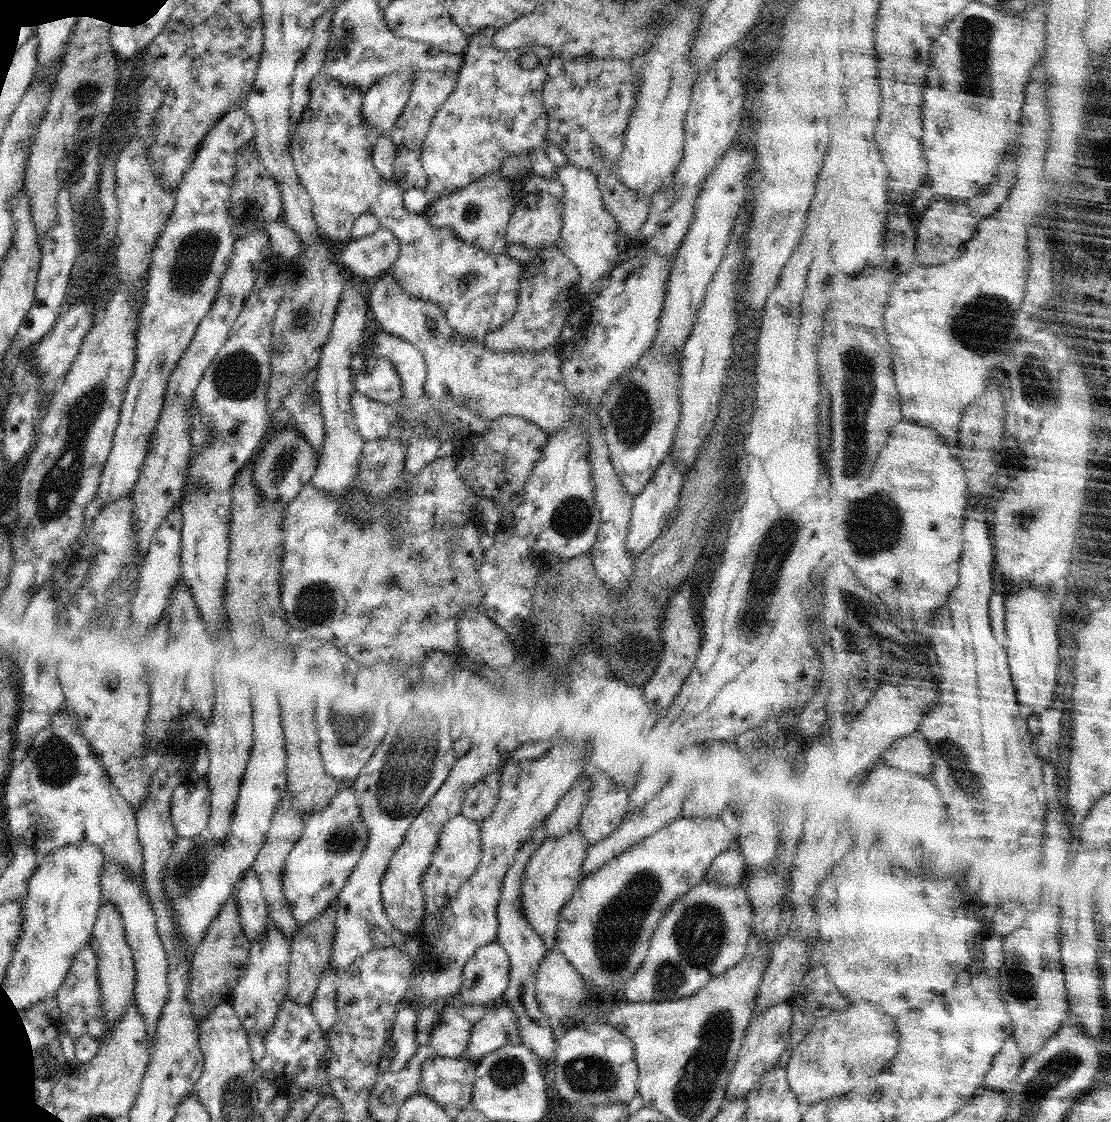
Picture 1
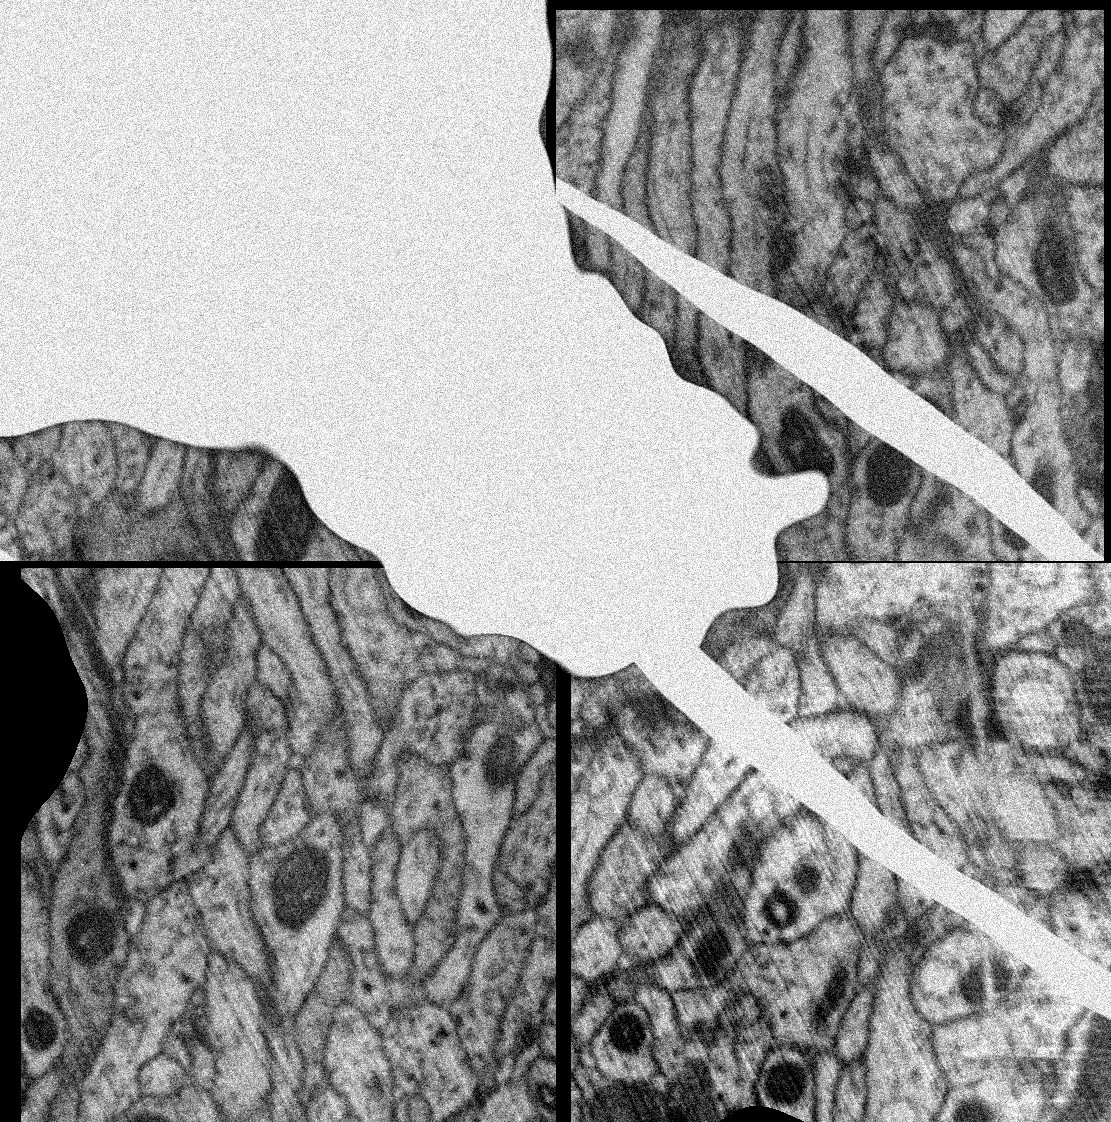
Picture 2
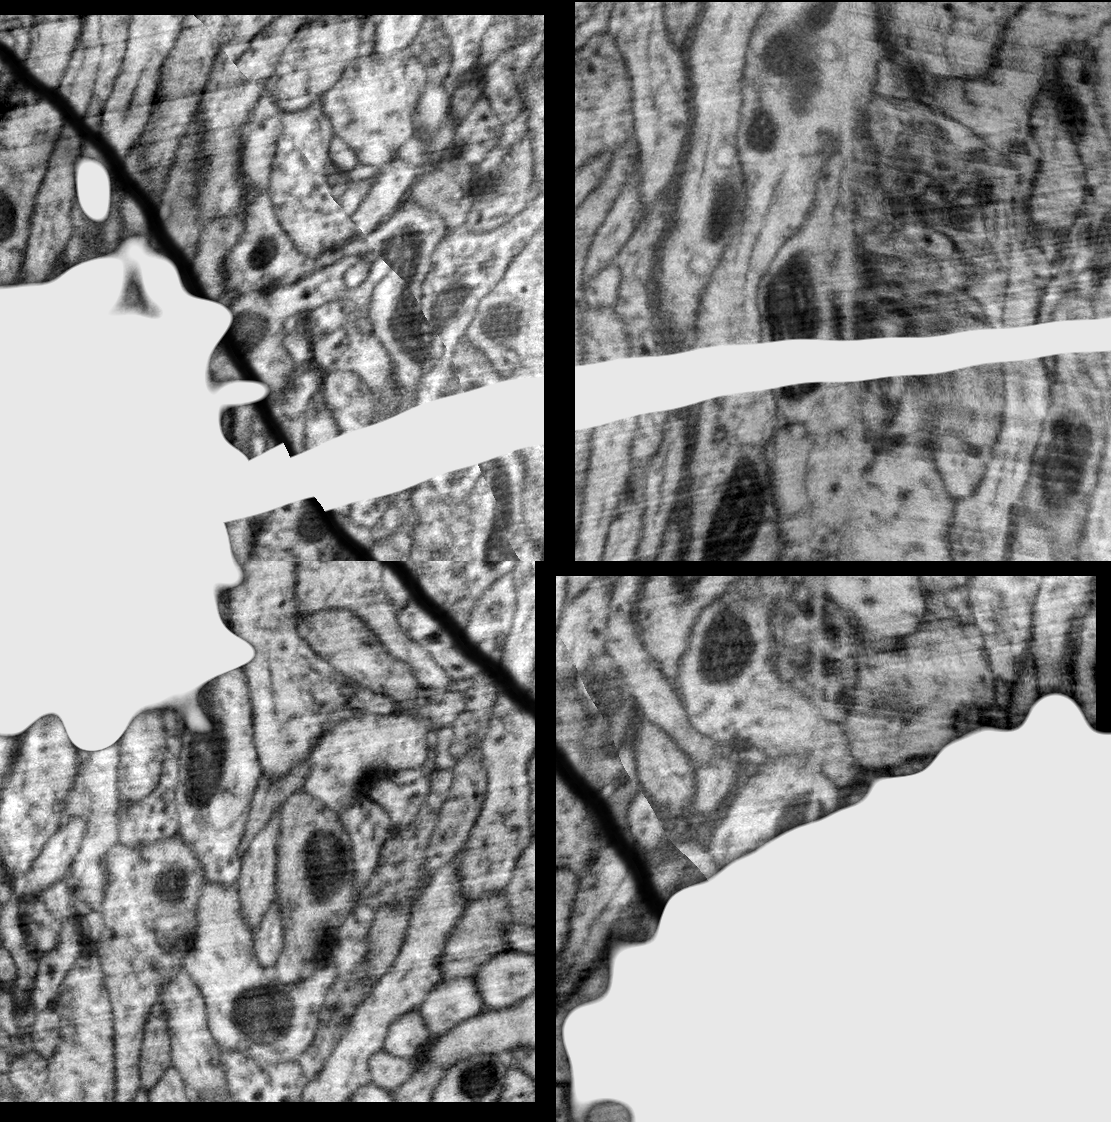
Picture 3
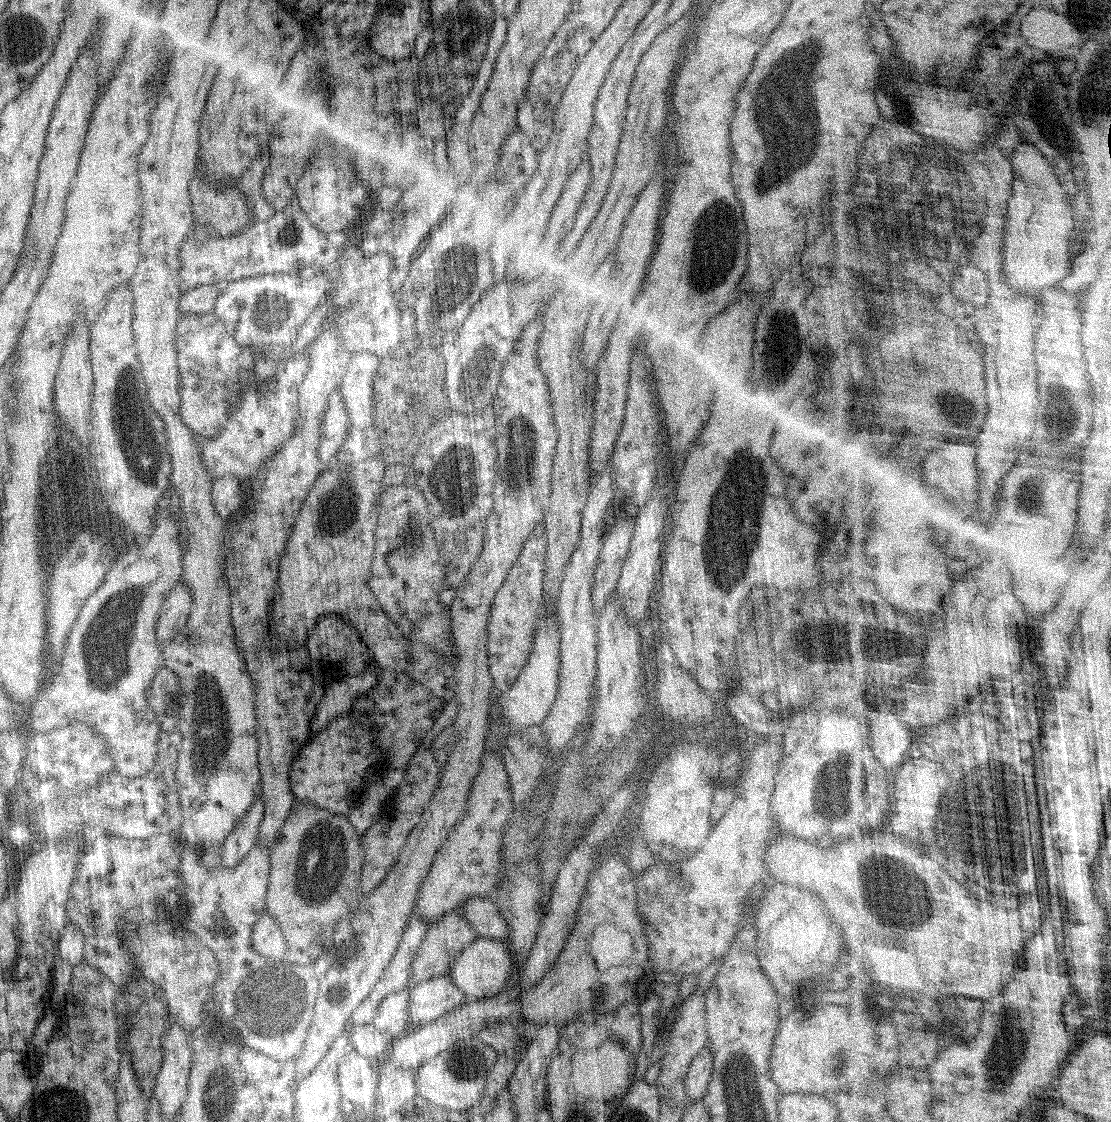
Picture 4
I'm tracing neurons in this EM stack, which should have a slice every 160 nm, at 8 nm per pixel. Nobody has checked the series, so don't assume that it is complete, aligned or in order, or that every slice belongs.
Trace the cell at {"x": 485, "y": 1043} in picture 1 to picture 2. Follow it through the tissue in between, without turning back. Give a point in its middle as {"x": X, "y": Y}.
{"x": 595, "y": 1013}

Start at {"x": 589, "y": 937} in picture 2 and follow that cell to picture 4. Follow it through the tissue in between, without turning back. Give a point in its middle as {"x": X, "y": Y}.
{"x": 429, "y": 1001}

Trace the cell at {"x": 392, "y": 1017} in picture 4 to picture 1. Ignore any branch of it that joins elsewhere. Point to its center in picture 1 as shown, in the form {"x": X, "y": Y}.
{"x": 451, "y": 1034}

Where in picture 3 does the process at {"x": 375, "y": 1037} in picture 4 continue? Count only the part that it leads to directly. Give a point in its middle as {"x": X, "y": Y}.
{"x": 388, "y": 1072}

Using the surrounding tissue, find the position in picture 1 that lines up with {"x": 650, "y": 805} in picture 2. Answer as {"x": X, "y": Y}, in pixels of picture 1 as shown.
{"x": 551, "y": 842}

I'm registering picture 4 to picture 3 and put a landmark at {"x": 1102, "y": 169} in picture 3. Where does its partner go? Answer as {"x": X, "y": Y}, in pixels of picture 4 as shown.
{"x": 1091, "y": 196}

